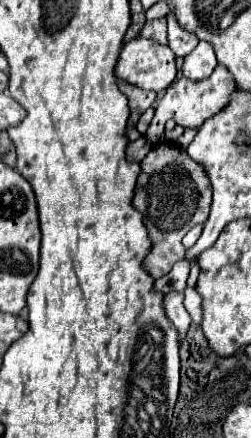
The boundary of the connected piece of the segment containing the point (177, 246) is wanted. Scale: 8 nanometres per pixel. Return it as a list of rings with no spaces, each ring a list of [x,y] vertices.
[[[160,143],[152,147],[152,151],[142,161],[142,173],[136,183],[134,207],[144,217],[152,239],[152,251],[144,261],[144,267],[154,277],[166,275],[172,265],[184,259],[186,249],[182,247],[182,237],[194,227],[202,225],[208,219],[212,203],[212,187],[210,179],[202,165],[194,163],[184,149],[168,143]]]

